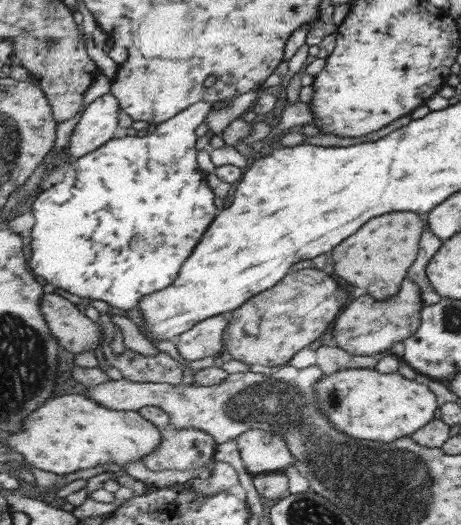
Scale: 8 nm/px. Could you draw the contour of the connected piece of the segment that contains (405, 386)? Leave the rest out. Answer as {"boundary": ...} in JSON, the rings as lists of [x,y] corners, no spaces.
{"boundary":[[[342,369],[332,375],[323,375],[315,381],[313,390],[318,409],[327,420],[338,425],[344,433],[366,441],[384,441],[390,443],[398,437],[411,433],[434,419],[436,407],[439,407],[435,395],[426,385],[404,379],[398,373],[378,373],[374,369]]]}

